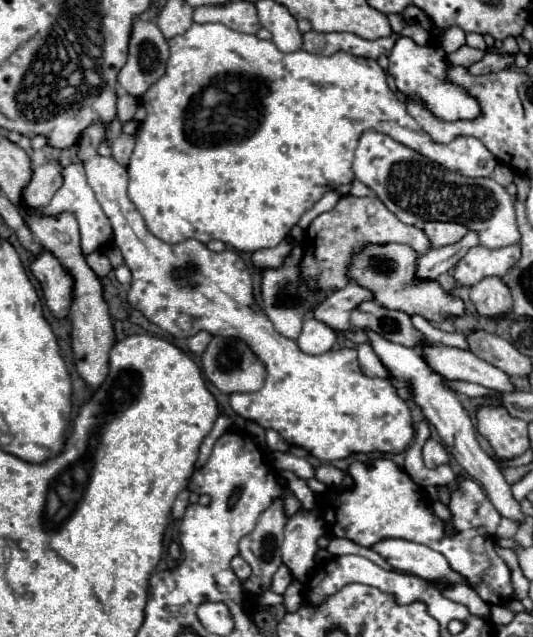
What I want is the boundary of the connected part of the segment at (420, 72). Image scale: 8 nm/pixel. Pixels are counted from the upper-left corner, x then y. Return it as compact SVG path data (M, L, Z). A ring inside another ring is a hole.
M398 37L398 43L394 43L392 53L388 55L390 63L386 73L394 77L398 91L404 97L416 97L426 101L428 109L444 121L458 121L458 119L476 119L480 115L480 105L474 97L470 97L464 89L458 85L446 81L448 63L446 53L438 45L416 45L410 37Z

